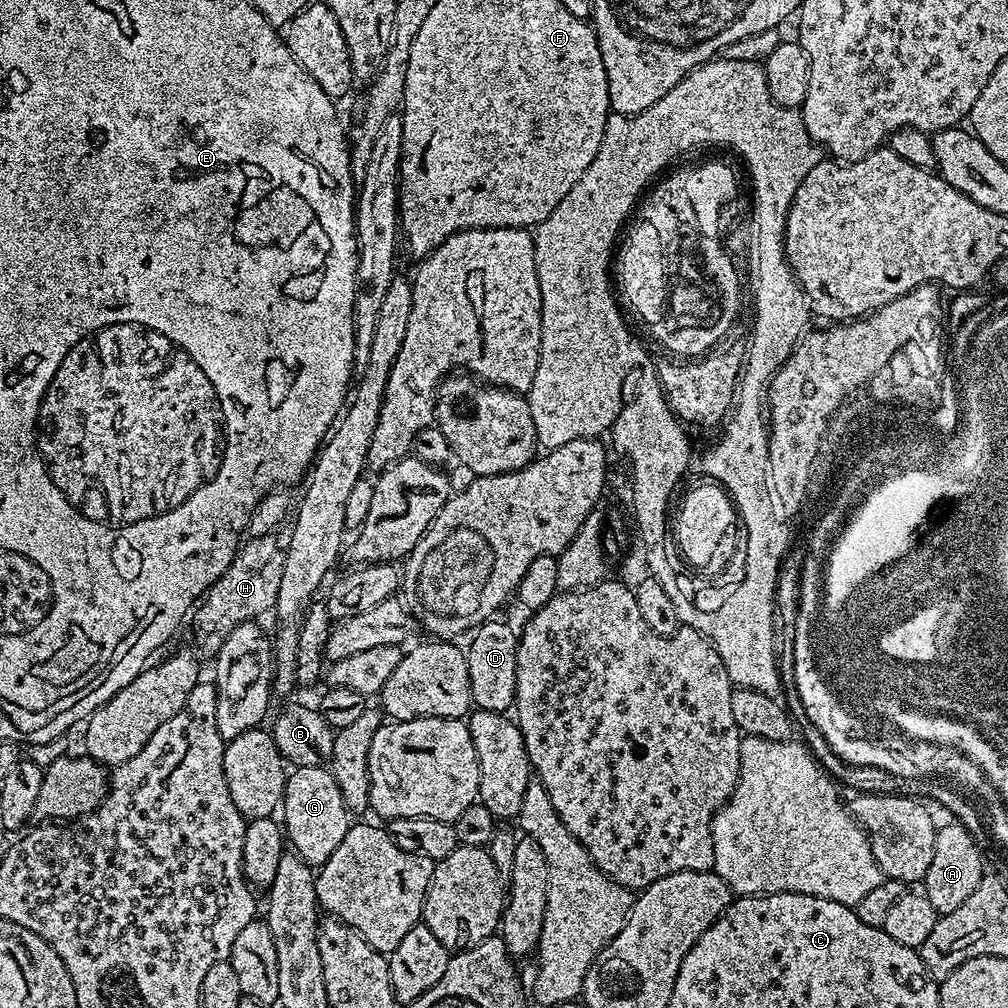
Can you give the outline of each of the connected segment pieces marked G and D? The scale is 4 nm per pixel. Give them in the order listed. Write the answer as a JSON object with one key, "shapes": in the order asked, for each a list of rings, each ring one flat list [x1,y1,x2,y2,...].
{"shapes":[[[327,767,296,768,287,777,282,801,283,831,289,845,307,864,322,866,338,850,338,842,346,838,350,827,350,813,342,798,342,790]],[[499,618,486,620,471,633,472,641,466,647,472,703,485,712,507,713,516,703,516,679,518,678,518,650,520,641,517,629,503,624]]]}

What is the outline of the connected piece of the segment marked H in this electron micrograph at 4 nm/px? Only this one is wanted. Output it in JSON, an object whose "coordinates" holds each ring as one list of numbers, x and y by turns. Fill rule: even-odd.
{"coordinates":[[277,530,264,537,252,536,241,543,230,566,212,583,206,595,195,605,192,624,196,627,195,647,201,653,215,657,224,647,226,638,238,626,255,621,263,612,271,613,276,606,278,586,282,586,282,570,290,550,292,533]]}

